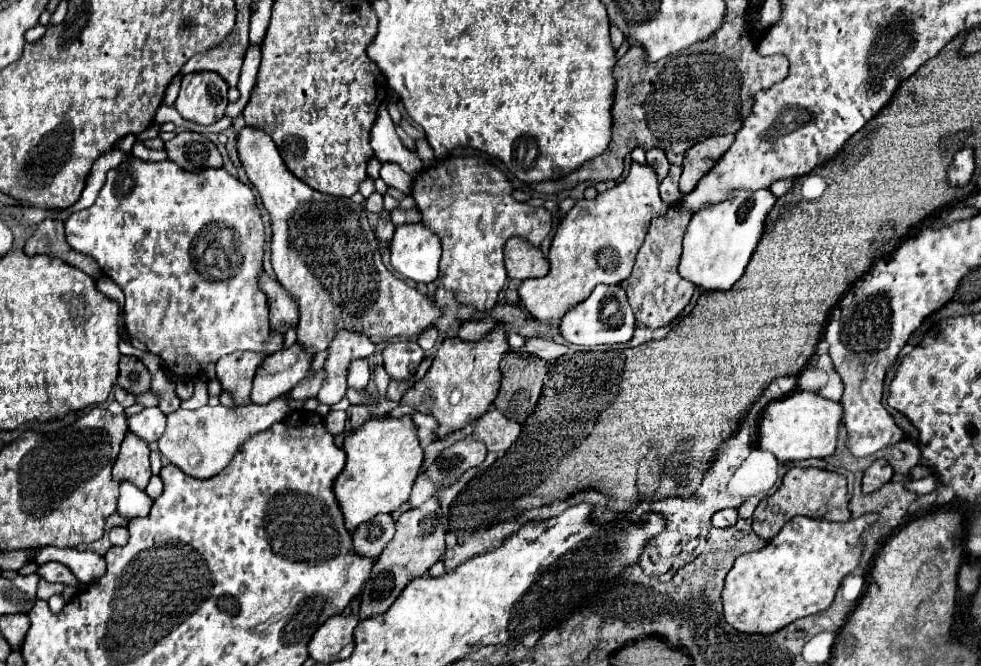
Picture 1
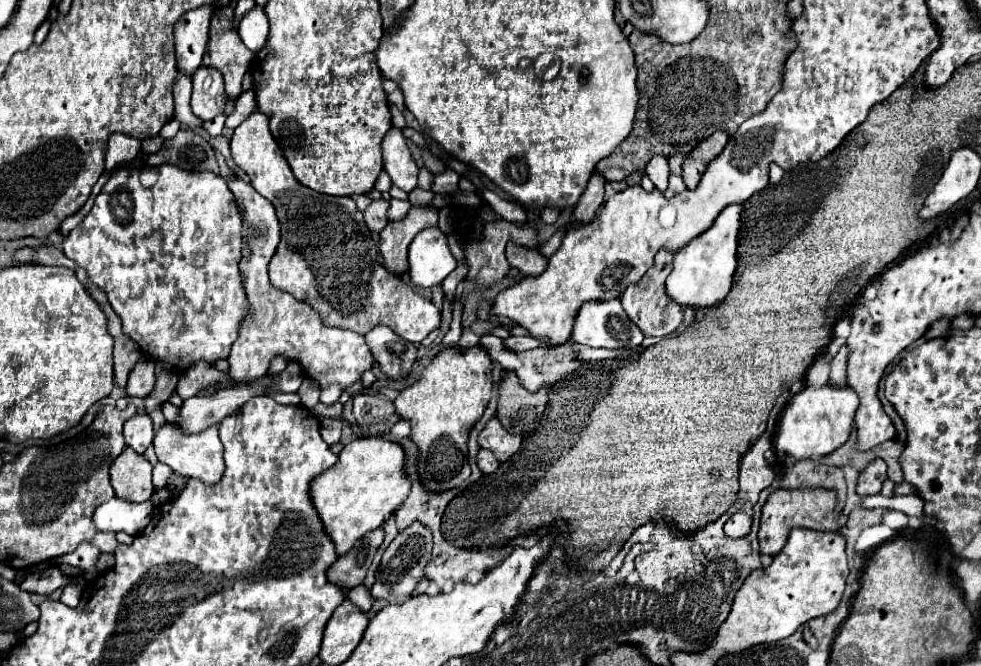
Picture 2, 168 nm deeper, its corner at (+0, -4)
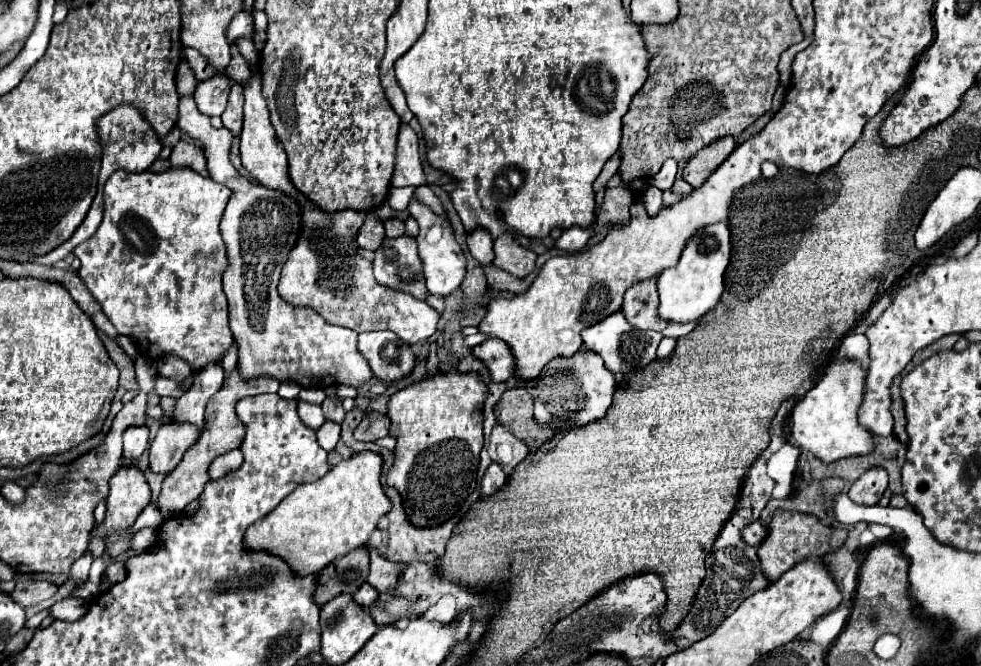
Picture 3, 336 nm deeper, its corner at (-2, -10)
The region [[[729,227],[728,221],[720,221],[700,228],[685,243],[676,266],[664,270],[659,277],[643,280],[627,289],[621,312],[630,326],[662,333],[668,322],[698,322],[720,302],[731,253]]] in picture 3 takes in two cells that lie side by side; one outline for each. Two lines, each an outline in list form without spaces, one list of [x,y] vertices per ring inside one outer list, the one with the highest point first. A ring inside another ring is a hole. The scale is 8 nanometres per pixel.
[[[720,221],[716,224],[699,229],[685,243],[684,251],[676,266],[664,270],[657,277],[659,306],[657,315],[668,322],[698,322],[709,313],[724,293],[724,275],[730,260],[731,239],[729,222]]]
[[[657,277],[643,280],[624,294],[621,312],[627,322],[640,330],[653,330],[663,332],[668,321],[659,318],[657,309],[659,306],[659,293],[657,292]]]

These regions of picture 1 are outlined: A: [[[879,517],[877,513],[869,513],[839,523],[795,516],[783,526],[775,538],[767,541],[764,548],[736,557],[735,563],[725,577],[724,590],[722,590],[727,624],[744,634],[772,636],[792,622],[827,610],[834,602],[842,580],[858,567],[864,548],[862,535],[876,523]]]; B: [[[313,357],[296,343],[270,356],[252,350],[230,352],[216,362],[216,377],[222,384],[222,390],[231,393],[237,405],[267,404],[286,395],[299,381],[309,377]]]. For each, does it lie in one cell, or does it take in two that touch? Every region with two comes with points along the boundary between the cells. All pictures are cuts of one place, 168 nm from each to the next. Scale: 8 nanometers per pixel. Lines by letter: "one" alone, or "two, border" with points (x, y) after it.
A: one
B: two, border (267, 356), (258, 365), (252, 378), (249, 392), (250, 402)

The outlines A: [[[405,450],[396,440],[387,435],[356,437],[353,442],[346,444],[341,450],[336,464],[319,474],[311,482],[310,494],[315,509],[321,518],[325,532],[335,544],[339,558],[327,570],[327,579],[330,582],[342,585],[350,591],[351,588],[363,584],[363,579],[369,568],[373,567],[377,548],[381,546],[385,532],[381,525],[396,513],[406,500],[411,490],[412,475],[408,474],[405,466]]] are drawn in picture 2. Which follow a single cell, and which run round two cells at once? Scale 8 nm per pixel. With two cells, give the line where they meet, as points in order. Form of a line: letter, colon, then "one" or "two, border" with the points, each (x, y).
A: two, border (380, 527), (367, 531), (345, 553), (339, 556)

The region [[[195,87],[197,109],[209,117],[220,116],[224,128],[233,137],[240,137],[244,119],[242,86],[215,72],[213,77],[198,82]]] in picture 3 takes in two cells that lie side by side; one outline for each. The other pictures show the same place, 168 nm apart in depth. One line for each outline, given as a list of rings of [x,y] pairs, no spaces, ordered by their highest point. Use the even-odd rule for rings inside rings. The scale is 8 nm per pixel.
[[[214,73],[213,77],[198,82],[194,90],[197,109],[209,117],[224,113],[231,90],[231,81],[224,74]]]
[[[231,81],[231,90],[226,109],[221,114],[221,120],[224,128],[234,137],[240,137],[243,127],[243,89],[236,81]]]

